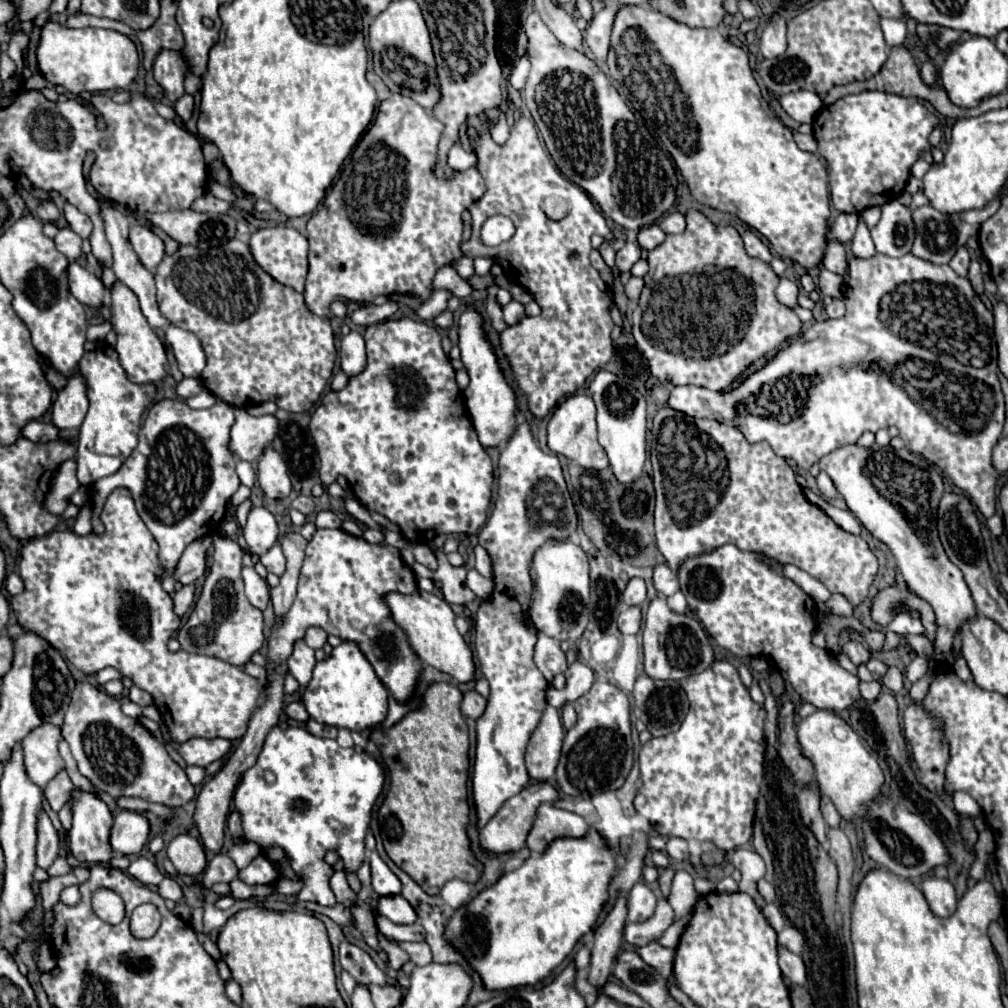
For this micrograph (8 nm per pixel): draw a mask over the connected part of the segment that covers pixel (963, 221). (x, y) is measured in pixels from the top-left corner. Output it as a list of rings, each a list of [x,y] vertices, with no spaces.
[[[997,197],[982,210],[962,212],[962,214],[952,214],[952,216],[936,212],[932,206],[922,206],[922,208],[912,210],[914,224],[916,224],[916,240],[914,240],[912,254],[922,260],[928,260],[932,264],[948,264],[952,260],[952,256],[956,254],[956,250],[962,248],[966,244],[966,240],[978,232],[980,222],[996,213],[1000,207],[1000,200],[1001,198]]]

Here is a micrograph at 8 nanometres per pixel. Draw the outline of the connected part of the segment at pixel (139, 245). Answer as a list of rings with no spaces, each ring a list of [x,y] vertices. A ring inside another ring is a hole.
[[[132,222],[130,226],[130,244],[138,254],[138,260],[144,268],[154,272],[164,258],[164,242],[146,226]]]

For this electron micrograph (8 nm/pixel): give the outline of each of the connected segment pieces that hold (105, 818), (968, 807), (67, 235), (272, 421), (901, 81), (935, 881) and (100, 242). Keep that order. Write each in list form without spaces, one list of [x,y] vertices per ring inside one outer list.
[[[72,788],[68,802],[70,802],[72,814],[74,814],[72,828],[68,832],[70,850],[72,850],[74,858],[80,864],[108,864],[108,860],[112,858],[112,848],[108,844],[108,832],[112,826],[112,812],[108,810],[106,802],[98,794],[86,792],[80,788]]]
[[[954,792],[952,794],[952,802],[954,802],[954,808],[956,812],[960,814],[978,814],[978,804],[972,796],[968,796],[966,792]]]
[[[60,228],[54,242],[58,252],[62,252],[70,262],[82,254],[82,238],[76,236],[76,232],[72,232],[70,228]]]
[[[242,408],[236,410],[236,422],[230,432],[230,452],[238,460],[254,462],[260,452],[274,440],[278,432],[278,420],[274,416],[248,416]]]
[[[904,46],[892,48],[882,70],[876,76],[872,76],[870,80],[852,82],[846,86],[832,88],[826,94],[824,104],[826,106],[834,104],[836,100],[840,100],[848,94],[858,94],[864,90],[880,90],[880,92],[890,92],[890,94],[898,94],[898,96],[912,96],[912,98],[922,98],[922,100],[934,98],[932,96],[934,90],[922,82],[918,66],[916,66],[912,54]]]
[[[930,876],[930,878],[924,878],[922,880],[922,892],[932,908],[932,912],[936,916],[952,916],[956,912],[956,890],[954,886],[944,880],[944,878],[936,878],[936,876]]]
[[[100,222],[94,224],[94,232],[90,236],[90,244],[92,244],[92,254],[96,256],[96,260],[104,266],[104,268],[112,268],[112,248],[104,236],[104,228],[100,226]]]

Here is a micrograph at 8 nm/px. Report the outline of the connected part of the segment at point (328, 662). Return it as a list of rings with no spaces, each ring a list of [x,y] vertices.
[[[344,640],[338,644],[330,656],[320,660],[314,668],[314,676],[304,690],[302,702],[310,714],[320,724],[348,728],[348,730],[364,730],[374,728],[384,722],[388,714],[388,690],[376,676],[372,664],[362,654],[356,642]]]

